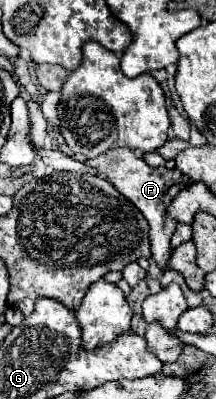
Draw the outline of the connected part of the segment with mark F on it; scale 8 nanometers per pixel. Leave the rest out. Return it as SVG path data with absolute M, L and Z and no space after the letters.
M111 149L111 151L107 151L107 153L91 159L91 161L87 159L85 163L95 169L95 175L107 179L121 195L125 195L125 199L129 199L143 213L143 217L147 219L147 223L151 227L149 239L151 239L153 261L157 263L157 267L161 271L165 271L167 265L169 265L169 257L171 257L169 241L171 241L171 235L173 235L175 225L177 225L177 221L169 219L165 215L165 211L167 211L173 195L179 193L183 187L191 185L193 181L187 175L179 173L179 169L167 169L165 165L155 167L155 169L149 167L143 161L143 157L139 153L135 153L135 151L131 151L131 149Z

